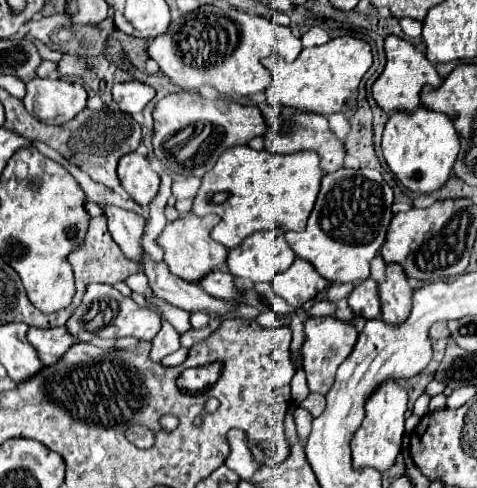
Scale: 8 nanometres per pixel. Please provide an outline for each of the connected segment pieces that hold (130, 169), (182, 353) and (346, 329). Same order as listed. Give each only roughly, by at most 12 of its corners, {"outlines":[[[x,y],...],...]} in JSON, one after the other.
{"outlines":[[[136,151],[120,159],[122,187],[140,205],[158,193],[158,173]],[[180,347],[176,353],[162,359],[162,365],[182,365],[188,349]],[[332,315],[304,321],[310,391],[326,393],[358,331]]]}

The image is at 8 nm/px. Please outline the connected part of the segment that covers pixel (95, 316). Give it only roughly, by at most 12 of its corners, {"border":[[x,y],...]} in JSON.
{"border":[[112,285],[88,287],[66,323],[80,341],[150,341],[162,321]]}

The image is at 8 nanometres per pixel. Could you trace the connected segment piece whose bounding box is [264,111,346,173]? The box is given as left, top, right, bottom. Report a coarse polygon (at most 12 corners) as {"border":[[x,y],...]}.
{"border":[[324,115],[276,117],[264,133],[270,153],[316,151],[328,173],[346,149]]}

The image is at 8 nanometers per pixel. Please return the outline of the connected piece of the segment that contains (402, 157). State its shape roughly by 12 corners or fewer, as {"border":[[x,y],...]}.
{"border":[[392,111],[390,171],[414,193],[452,173],[460,139],[448,115]]}

